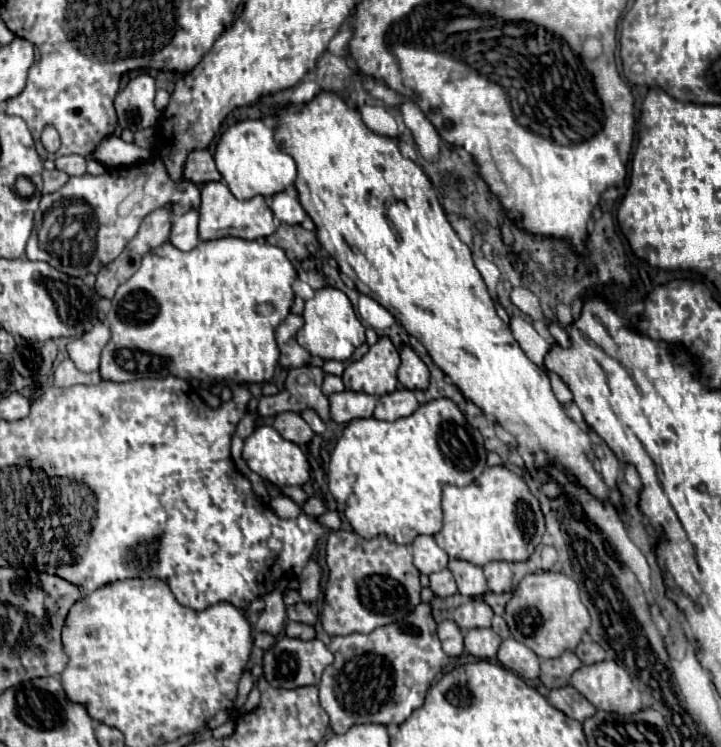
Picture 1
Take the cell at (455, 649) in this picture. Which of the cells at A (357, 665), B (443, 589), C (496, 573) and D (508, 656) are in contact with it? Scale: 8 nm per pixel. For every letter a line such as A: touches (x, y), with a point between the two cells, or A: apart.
A: touches (441, 644)
B: apart
C: apart
D: apart

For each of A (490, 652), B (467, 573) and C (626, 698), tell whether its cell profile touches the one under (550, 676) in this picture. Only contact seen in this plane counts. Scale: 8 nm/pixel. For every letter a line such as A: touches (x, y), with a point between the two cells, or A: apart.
A: apart
B: apart
C: touches (574, 672)

